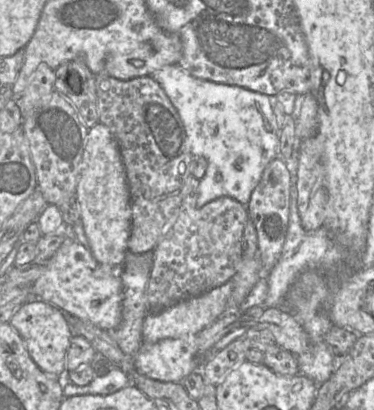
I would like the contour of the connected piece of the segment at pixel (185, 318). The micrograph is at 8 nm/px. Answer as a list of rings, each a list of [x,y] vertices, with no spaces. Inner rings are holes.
[[[229,280],[219,287],[181,301],[167,309],[149,312],[142,326],[142,341],[144,343],[156,343],[163,339],[195,337],[227,311],[231,292],[232,282]]]

